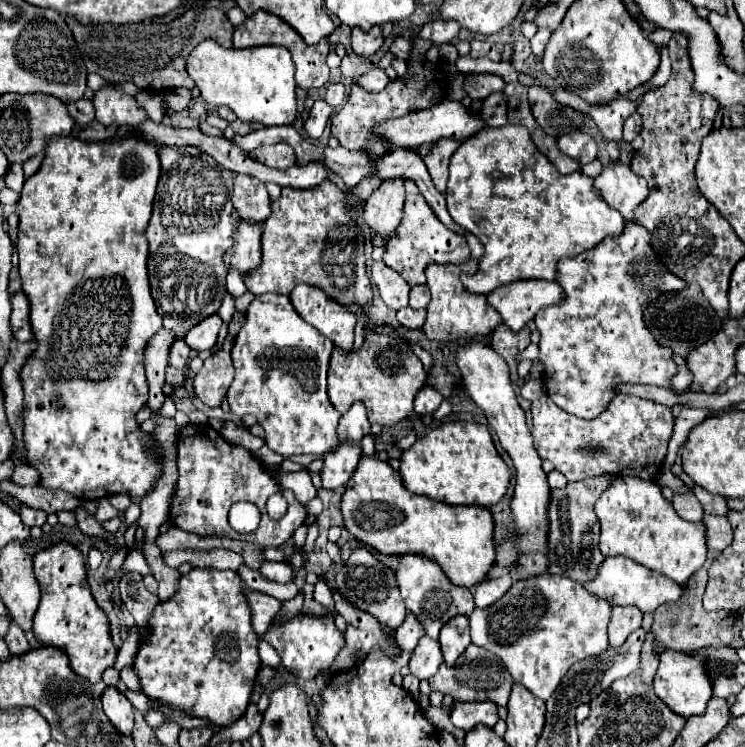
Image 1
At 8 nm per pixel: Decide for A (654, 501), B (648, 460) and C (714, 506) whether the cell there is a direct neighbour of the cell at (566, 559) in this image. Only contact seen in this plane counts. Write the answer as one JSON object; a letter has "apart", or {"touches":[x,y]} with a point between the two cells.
{"A":{"touches":[598,519]},"B":{"touches":[592,478]},"C":"apart"}

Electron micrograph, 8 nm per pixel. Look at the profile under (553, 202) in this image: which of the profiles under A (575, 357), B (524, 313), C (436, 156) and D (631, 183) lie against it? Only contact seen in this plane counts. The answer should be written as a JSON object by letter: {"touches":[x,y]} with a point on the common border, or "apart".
{"A":{"touches":[586,250]},"B":{"touches":[521,279]},"C":{"touches":[448,167]},"D":{"touches":[608,203]}}

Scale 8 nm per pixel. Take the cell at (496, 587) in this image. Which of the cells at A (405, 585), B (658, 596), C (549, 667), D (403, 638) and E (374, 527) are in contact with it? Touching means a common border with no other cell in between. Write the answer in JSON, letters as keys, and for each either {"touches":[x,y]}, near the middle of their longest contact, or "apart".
{"A":{"touches":[473,598]},"B":"apart","C":{"touches":[497,599]},"D":"apart","E":{"touches":[479,583]}}

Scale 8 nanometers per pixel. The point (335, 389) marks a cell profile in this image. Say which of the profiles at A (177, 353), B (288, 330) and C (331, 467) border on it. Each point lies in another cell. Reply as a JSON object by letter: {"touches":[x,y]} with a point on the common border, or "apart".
{"A":"apart","B":{"touches":[327,385]},"C":"apart"}

